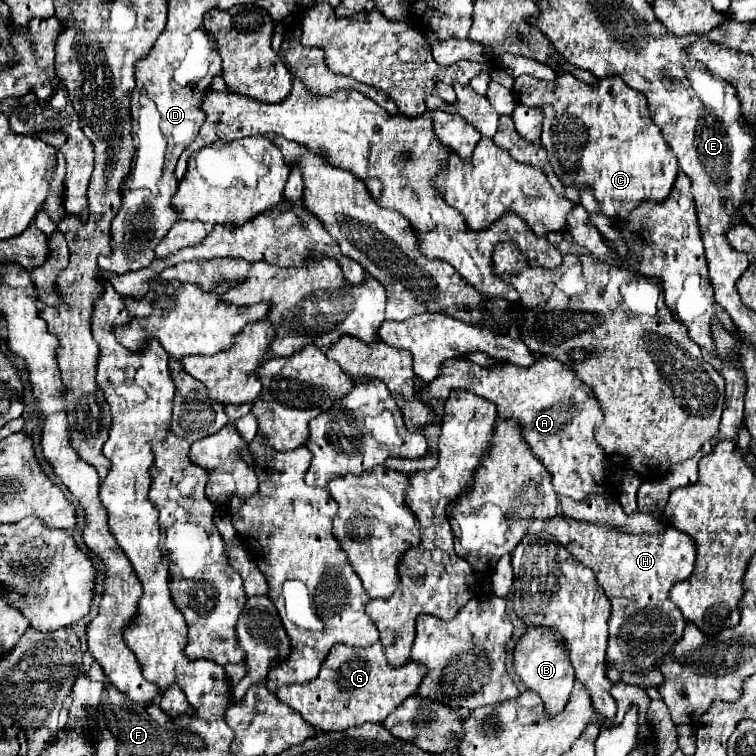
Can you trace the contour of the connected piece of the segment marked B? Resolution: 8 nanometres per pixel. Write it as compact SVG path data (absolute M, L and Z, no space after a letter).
M546 627L528 629L528 633L516 643L514 667L524 685L528 689L538 691L550 715L556 715L566 707L576 679L574 679L574 669L570 665L570 657L566 657L566 645L562 645L562 637L558 637L556 629L546 629Z

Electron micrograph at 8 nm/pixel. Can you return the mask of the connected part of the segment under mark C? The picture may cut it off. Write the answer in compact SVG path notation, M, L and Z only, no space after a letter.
M556 73L556 79L550 83L534 77L518 77L514 81L514 97L518 103L542 109L542 145L548 151L554 173L564 185L592 189L600 201L600 215L624 219L642 201L652 199L662 203L672 191L678 173L678 161L662 139L660 129L654 125L646 97L636 89L630 89L620 77L604 77L596 79L594 83L584 83L572 73Z

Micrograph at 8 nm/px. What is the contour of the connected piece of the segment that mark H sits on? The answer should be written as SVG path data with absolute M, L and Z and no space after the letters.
M562 515L550 519L548 525L552 529L554 539L560 545L564 545L574 555L574 559L578 559L580 563L584 563L586 567L594 571L598 583L602 585L602 589L606 591L612 603L612 615L608 619L608 649L618 649L618 671L646 673L658 667L662 663L662 657L666 657L666 653L670 653L674 643L682 639L682 633L686 627L686 619L682 617L682 611L670 601L668 593L676 581L684 581L686 577L690 577L694 569L694 561L696 561L694 539L686 537L672 525L668 525L666 531L662 533L642 535L642 537L626 535L614 527L598 527L590 523L580 523Z

